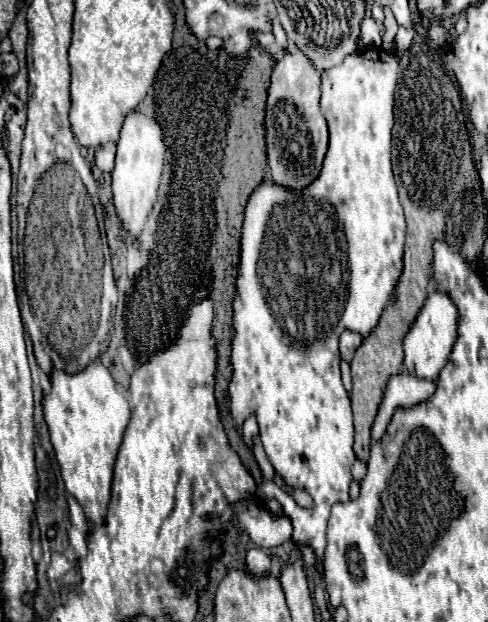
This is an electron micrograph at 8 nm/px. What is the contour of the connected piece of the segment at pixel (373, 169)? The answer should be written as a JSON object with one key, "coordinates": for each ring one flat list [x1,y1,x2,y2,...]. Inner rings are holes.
{"coordinates":[[367,48,359,54,347,56,343,64,329,68,321,74,321,112,329,124,329,150,323,160,323,168,319,176,309,184,309,188,297,192,279,184,273,184,273,180,263,180,253,194,247,200,245,206,245,220,241,230,241,252,239,252,239,264,237,264,237,282,235,282,235,296,233,296,233,330,235,336,231,340,231,382,229,382,229,408,233,416,233,424,239,430,243,422,253,414,259,422,263,448,267,452,269,462,273,464,275,472,283,476,283,480,293,488,303,488,313,498,313,508,299,508,299,510,287,510,283,508,283,514,293,524,293,542,305,544,313,548,315,552,315,570,323,572,323,558,325,558,325,544,327,544,327,518,329,510,335,502,349,502,349,484,351,484,351,466,355,462,353,454,353,414,351,414,351,402,349,394,341,382,341,370,339,370,339,334,343,330,353,330,359,334,369,334,377,322,379,316,391,298,401,270,403,270,403,242,405,242,405,216,403,208,397,198,397,186,391,172,391,128,395,122,393,116,393,94,397,86,397,72,399,72,399,60,393,52,387,50,375,50]]}

